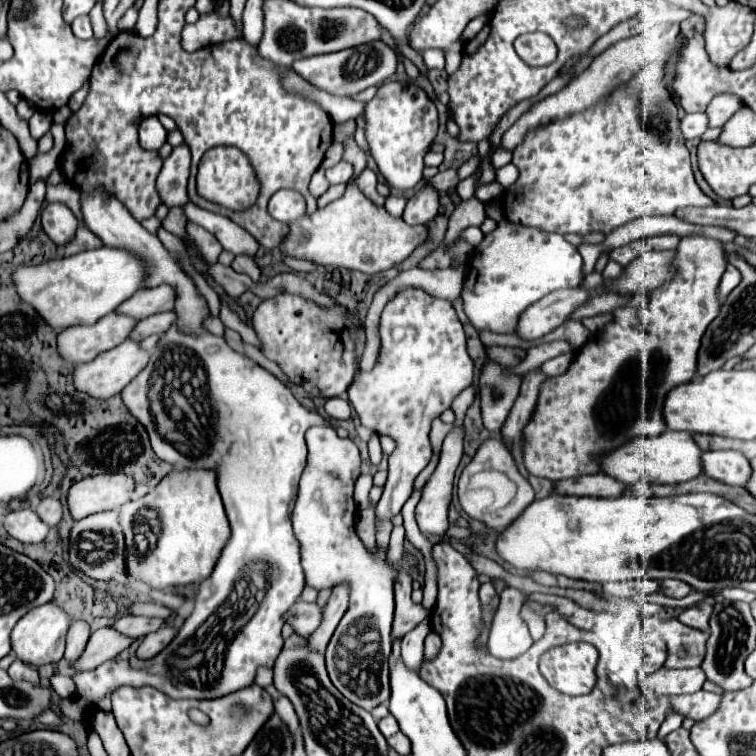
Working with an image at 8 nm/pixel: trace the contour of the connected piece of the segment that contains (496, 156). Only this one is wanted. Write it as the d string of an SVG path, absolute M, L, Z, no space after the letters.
M498 149L497 151L495 151L491 158L491 164L495 170L510 163L511 161L512 152L504 149Z

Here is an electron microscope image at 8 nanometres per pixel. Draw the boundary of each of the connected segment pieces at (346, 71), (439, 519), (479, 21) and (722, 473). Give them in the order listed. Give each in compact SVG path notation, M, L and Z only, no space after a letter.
M376 39L372 43L364 43L364 45L358 45L352 49L342 49L338 53L326 53L326 55L298 59L292 69L296 73L300 73L306 81L310 81L312 85L316 85L332 95L352 97L370 85L380 85L382 81L386 81L396 71L396 67L398 67L396 51L386 41Z
M452 427L452 431L446 435L444 439L444 445L442 445L442 455L440 455L440 461L434 469L434 473L430 475L430 479L426 481L424 489L422 489L422 497L416 505L416 521L418 521L418 527L420 531L426 531L426 533L434 533L434 535L444 535L446 529L448 529L448 507L452 503L452 487L454 487L454 473L456 473L456 467L460 463L460 457L464 453L464 447L462 447L462 437L460 435L464 433L462 427Z
M482 15L476 19L473 19L463 31L461 39L466 42L474 38L482 30L484 25L486 25L488 20L489 17L487 15Z
M704 451L702 473L728 485L744 485L748 481L748 459L740 451Z

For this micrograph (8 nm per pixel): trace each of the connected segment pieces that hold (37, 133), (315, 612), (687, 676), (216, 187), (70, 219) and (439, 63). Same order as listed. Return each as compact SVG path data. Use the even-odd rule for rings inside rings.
M36 111L30 119L30 133L34 139L40 139L52 125L52 111Z
M296 601L294 607L284 613L284 623L290 623L296 635L308 637L320 625L320 611L316 603Z
M700 667L698 669L660 669L644 681L644 687L658 693L668 693L668 695L684 695L684 693L700 691L704 681L706 677Z
M214 147L204 153L198 167L198 193L228 209L246 209L258 197L258 183L248 159L234 147Z
M48 203L40 219L46 235L58 247L64 247L64 243L68 243L78 229L78 219L70 213L70 209L64 203Z
M426 49L422 53L422 59L428 69L444 69L444 51L440 49Z

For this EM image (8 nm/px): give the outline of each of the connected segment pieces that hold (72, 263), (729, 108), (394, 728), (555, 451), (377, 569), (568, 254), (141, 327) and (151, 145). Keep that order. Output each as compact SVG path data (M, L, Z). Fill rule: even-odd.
M100 247L100 249L84 251L84 253L78 253L72 257L50 259L50 261L44 261L40 265L32 265L32 267L20 265L12 273L12 281L14 281L18 297L24 303L28 303L30 307L34 307L34 311L56 331L62 331L62 329L68 329L74 325L96 323L104 315L112 313L124 299L132 297L140 289L142 279L144 279L144 265L140 263L140 259L136 259L128 251L120 251L120 249L112 249L112 247Z
M732 93L716 95L706 109L706 115L710 117L710 127L722 127L742 107L740 103L742 101Z
M386 715L384 719L380 719L380 721L378 721L378 727L380 727L380 731L382 731L386 737L390 737L390 735L394 735L394 733L400 731L400 729L398 729L398 723L396 723L396 719L394 719L392 715Z
M702 235L682 237L676 247L674 263L678 267L674 283L650 291L650 303L644 309L624 307L624 311L614 311L614 321L578 351L570 369L564 375L546 379L540 385L536 409L522 431L524 465L530 475L560 481L568 477L598 473L600 467L594 461L596 455L604 455L640 435L650 437L664 431L660 411L664 397L672 387L688 383L696 373L696 351L700 347L700 337L720 311L716 293L720 277L728 265L724 245L718 239Z
M310 427L306 431L306 443L308 465L302 473L292 511L306 585L320 591L346 583L350 589L348 611L338 623L326 649L326 671L338 691L362 709L372 711L376 705L388 703L390 699L388 655L392 647L394 581L400 567L388 559L388 549L376 545L376 549L370 551L356 533L356 503L352 493L354 483L360 477L360 451L354 441L340 439L332 427ZM364 623L370 625L370 631ZM352 625L358 625L358 631L350 633Z
M502 219L498 221L498 227L484 235L482 243L474 247L472 257L468 257L468 275L460 299L462 309L476 331L512 335L518 317L528 305L556 289L576 287L580 281L582 257L562 235L536 231Z
M166 311L166 313L156 313L156 315L150 315L142 321L138 321L132 329L132 333L128 335L130 339L134 341L142 341L146 339L148 335L154 335L154 333L162 333L164 329L168 329L172 323L176 321L176 315L172 311Z
M156 115L144 117L138 125L138 133L140 133L140 145L144 149L160 149L166 143L168 135Z

